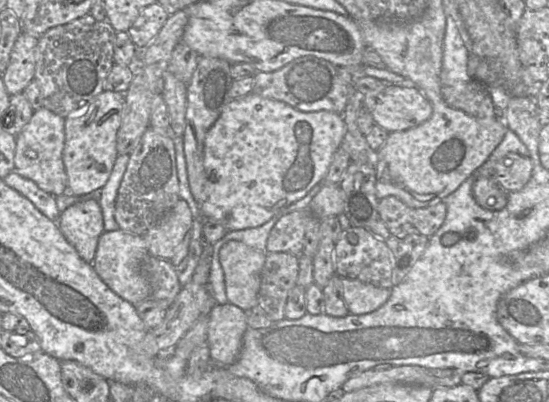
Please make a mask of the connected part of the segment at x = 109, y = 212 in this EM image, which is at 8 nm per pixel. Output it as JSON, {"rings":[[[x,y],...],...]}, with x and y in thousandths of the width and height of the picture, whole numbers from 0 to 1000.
{"rings":[[[233,383],[215,386],[195,455],[179,478],[179,500],[186,522],[189,575],[193,577],[217,570],[208,542],[209,500],[235,391]]]}

